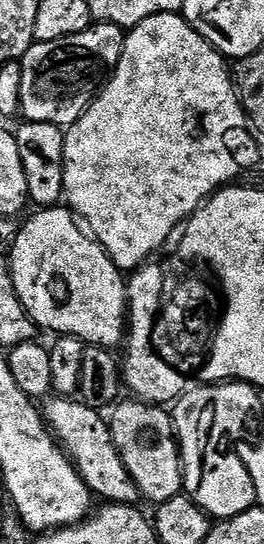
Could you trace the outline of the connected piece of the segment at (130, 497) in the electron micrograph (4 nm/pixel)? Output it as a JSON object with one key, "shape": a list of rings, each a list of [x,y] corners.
{"shape":[[[51,397],[41,407],[43,422],[47,424],[56,443],[67,453],[68,459],[75,466],[80,478],[91,490],[92,496],[101,498],[107,503],[121,503],[135,505],[141,496],[135,482],[129,477],[123,462],[119,457],[119,450],[111,437],[111,429],[106,418],[103,419],[96,408],[80,401],[75,397]]]}

